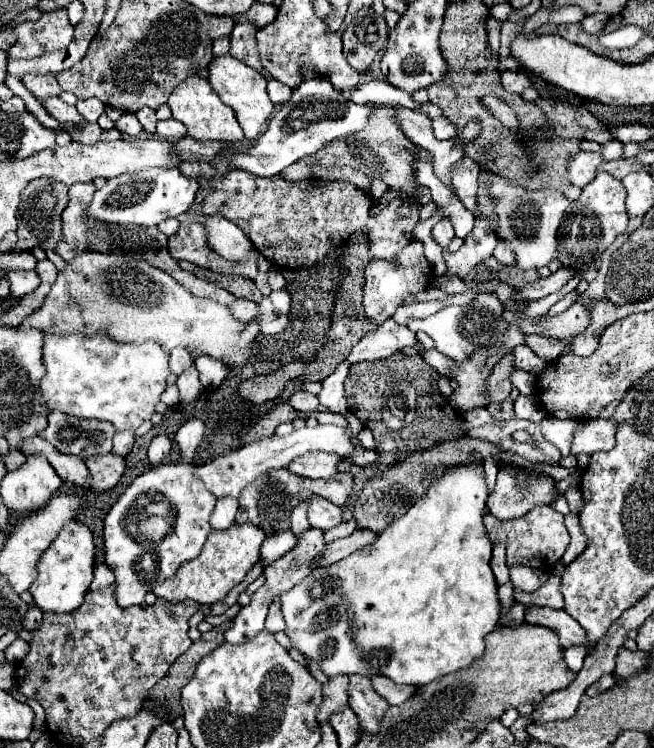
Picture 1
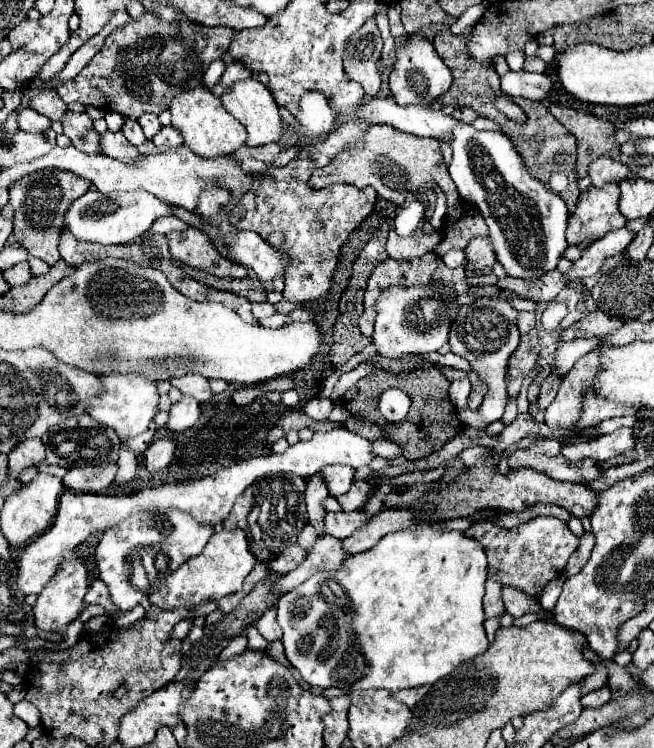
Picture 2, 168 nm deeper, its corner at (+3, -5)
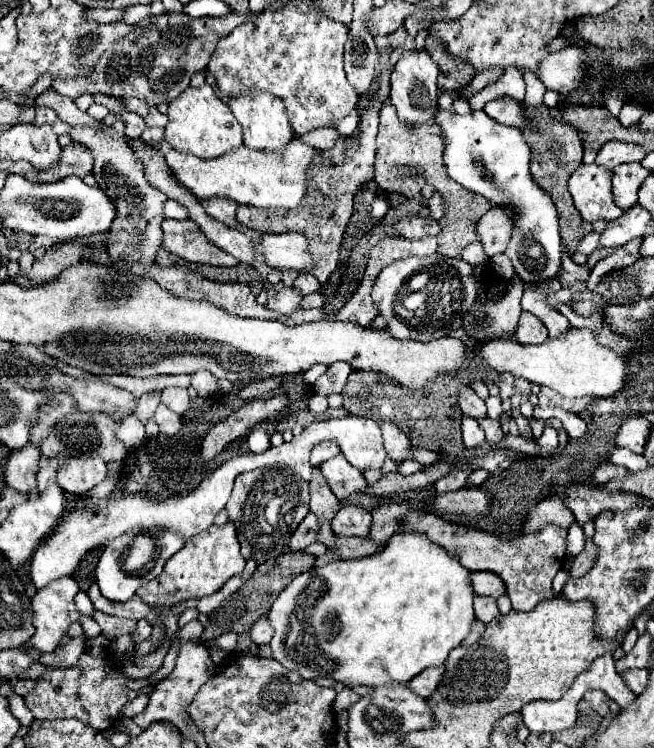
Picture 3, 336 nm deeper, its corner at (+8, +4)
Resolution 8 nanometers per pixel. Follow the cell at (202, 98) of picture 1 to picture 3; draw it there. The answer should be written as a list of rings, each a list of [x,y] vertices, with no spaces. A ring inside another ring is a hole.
[[[209,83],[203,87],[187,87],[175,101],[169,103],[169,125],[165,127],[165,141],[175,151],[185,151],[201,159],[221,157],[243,145],[241,125],[235,121],[231,109],[219,99]]]

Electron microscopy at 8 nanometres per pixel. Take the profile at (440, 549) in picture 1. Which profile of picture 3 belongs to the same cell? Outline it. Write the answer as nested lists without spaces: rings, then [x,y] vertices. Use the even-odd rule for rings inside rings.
[[[395,533],[385,549],[365,559],[339,559],[297,575],[273,601],[269,623],[275,629],[271,639],[273,659],[287,669],[299,671],[303,679],[331,677],[347,687],[407,683],[427,667],[443,665],[449,651],[459,647],[471,631],[473,589],[469,571],[439,545],[419,533]]]

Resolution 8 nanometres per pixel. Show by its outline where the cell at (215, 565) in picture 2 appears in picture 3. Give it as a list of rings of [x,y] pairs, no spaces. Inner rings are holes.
[[[227,521],[225,525],[211,525],[205,533],[193,537],[181,551],[177,551],[167,563],[161,575],[141,589],[137,589],[137,595],[151,607],[171,607],[187,599],[201,599],[205,595],[211,595],[219,591],[225,581],[237,573],[241,573],[245,567],[245,559],[239,553],[239,539],[235,525]]]

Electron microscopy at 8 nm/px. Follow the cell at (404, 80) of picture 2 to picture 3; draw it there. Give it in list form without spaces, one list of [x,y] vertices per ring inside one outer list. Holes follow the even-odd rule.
[[[409,51],[397,61],[397,65],[395,65],[393,73],[391,73],[389,99],[395,105],[395,109],[399,113],[399,119],[405,125],[417,127],[417,125],[425,125],[425,123],[435,121],[435,115],[439,111],[439,105],[437,105],[437,99],[439,99],[437,75],[439,75],[439,67],[429,57],[427,51]]]

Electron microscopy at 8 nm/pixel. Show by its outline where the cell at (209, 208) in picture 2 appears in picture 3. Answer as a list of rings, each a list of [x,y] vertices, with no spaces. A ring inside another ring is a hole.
[[[211,197],[209,201],[203,201],[203,207],[213,219],[225,223],[227,227],[239,227],[235,219],[235,201],[229,201],[225,197]]]

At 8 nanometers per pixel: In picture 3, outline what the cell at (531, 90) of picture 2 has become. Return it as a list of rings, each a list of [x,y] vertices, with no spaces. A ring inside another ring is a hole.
[[[567,47],[551,53],[539,67],[539,79],[547,89],[569,93],[587,79],[585,51],[581,47]]]

